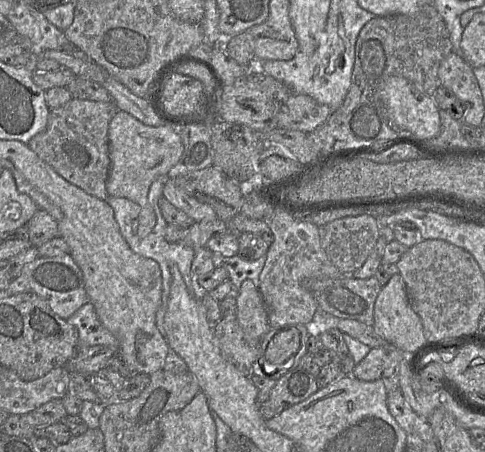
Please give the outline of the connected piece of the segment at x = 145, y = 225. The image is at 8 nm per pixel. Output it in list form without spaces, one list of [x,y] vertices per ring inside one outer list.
[[[159,177],[153,181],[149,188],[147,205],[145,207],[141,207],[138,203],[123,197],[113,197],[108,195],[108,198],[106,199],[106,202],[114,211],[115,220],[119,225],[120,232],[132,251],[142,257],[156,261],[160,267],[162,275],[162,296],[161,307],[157,314],[157,325],[163,336],[164,320],[168,308],[172,279],[172,264],[175,264],[178,267],[190,292],[193,292],[196,296],[199,296],[199,292],[201,292],[197,290],[196,280],[194,280],[194,275],[191,272],[191,264],[195,251],[184,243],[170,243],[165,240],[165,230],[168,223],[163,218],[159,207],[159,199],[163,196],[164,183],[165,177]]]

